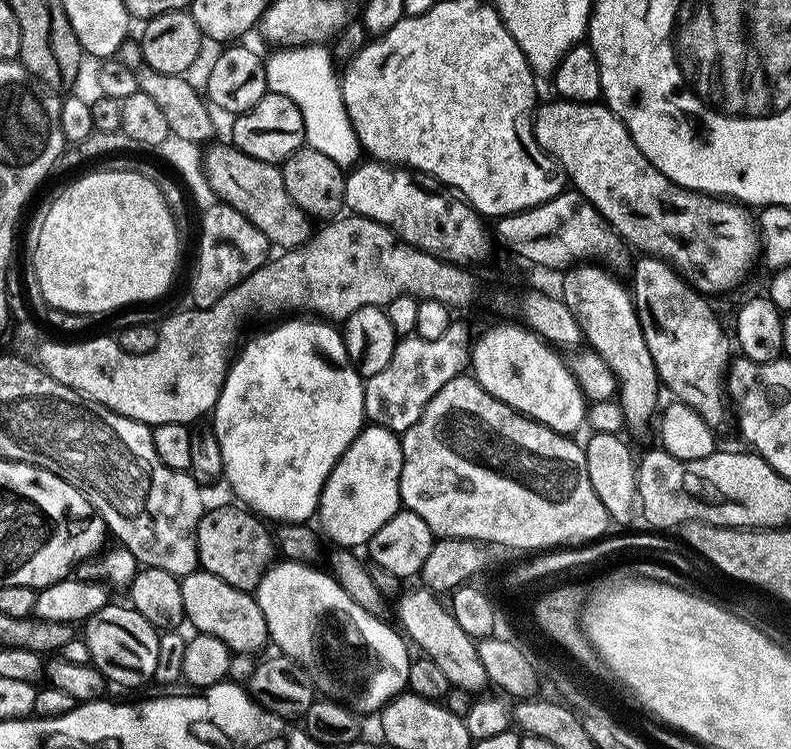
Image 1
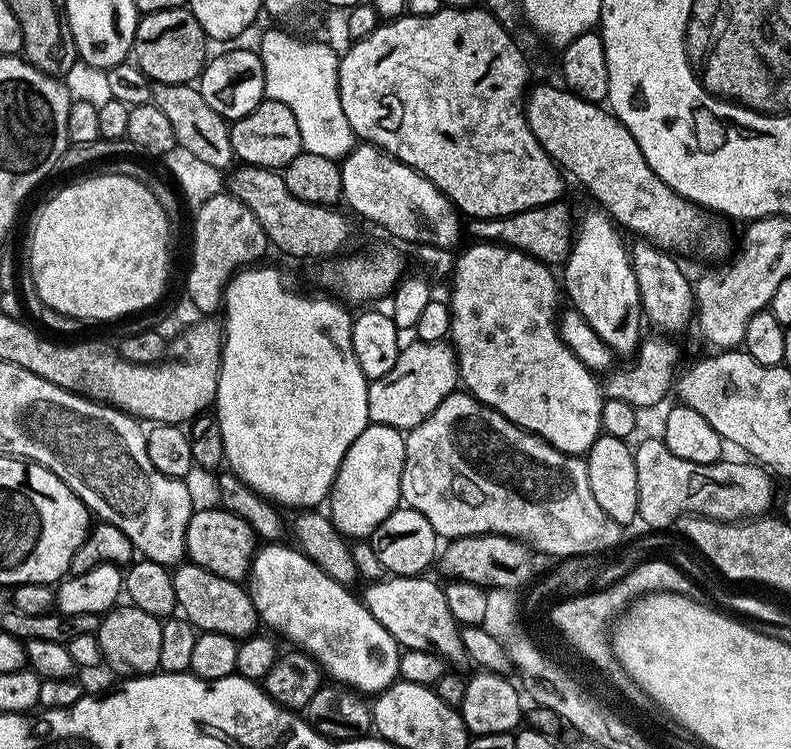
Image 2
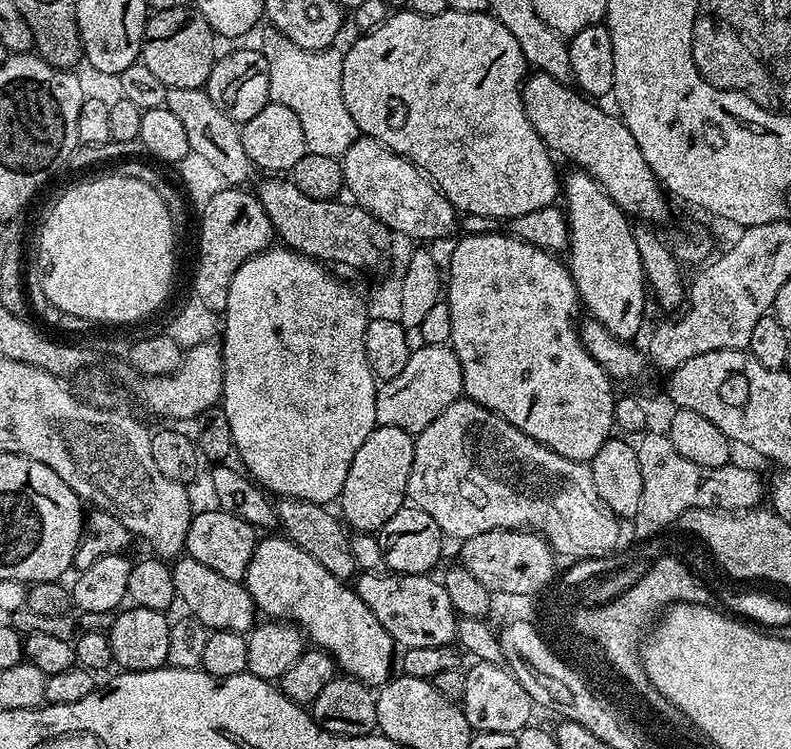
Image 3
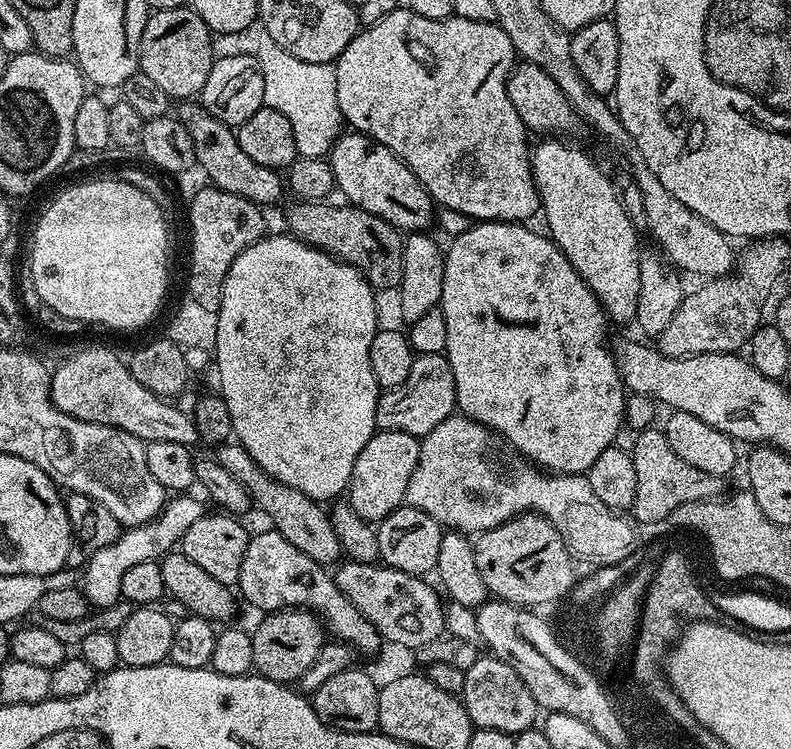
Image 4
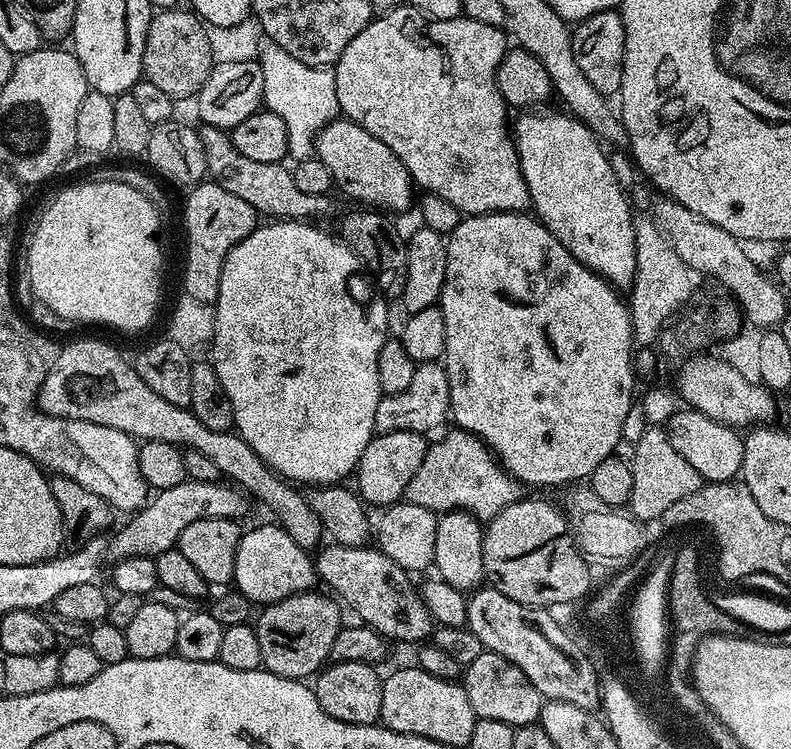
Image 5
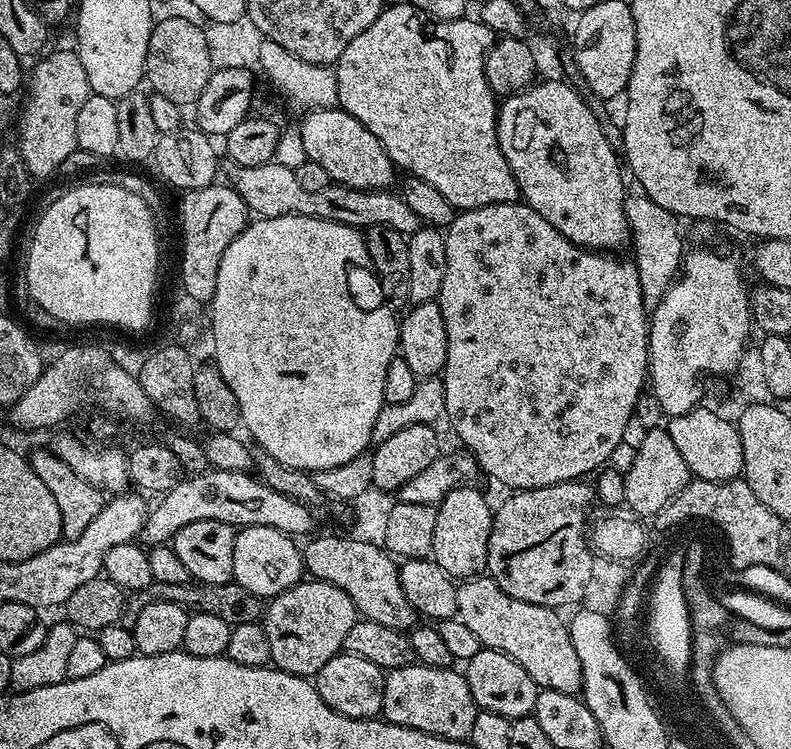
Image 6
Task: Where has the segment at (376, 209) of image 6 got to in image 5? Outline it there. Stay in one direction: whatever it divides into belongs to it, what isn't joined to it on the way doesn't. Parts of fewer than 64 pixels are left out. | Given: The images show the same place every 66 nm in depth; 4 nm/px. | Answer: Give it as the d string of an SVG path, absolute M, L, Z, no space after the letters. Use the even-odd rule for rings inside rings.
M201 127L199 129L202 150L206 150L206 166L208 176L222 190L230 190L242 202L250 202L250 206L264 218L283 218L286 220L303 220L316 218L312 216L328 216L332 212L331 195L302 194L294 182L291 171L283 163L254 162L250 158L242 158L234 146L231 135L223 128Z

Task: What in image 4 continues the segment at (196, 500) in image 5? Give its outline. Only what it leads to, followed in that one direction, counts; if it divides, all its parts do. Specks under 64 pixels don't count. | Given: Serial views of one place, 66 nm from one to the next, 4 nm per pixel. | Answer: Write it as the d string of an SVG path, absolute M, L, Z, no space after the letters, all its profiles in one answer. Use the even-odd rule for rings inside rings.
M176 494L165 503L163 512L153 520L125 527L113 544L95 549L89 555L93 556L88 560L88 569L84 572L84 584L82 583L82 591L89 605L102 609L115 604L121 599L122 578L126 575L126 570L130 570L130 566L138 566L138 562L159 561L179 545L186 530L190 530L190 526L194 526L194 522L198 522L198 518L205 514L206 508L192 494Z

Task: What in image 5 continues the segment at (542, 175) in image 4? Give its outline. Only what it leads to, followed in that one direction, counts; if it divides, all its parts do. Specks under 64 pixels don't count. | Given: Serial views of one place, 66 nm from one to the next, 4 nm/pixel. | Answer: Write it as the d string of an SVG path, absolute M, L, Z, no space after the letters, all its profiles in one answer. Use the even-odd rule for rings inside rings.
M528 110L523 114L517 115L514 120L514 139L516 142L516 153L518 154L518 162L522 166L522 178L526 178L526 190L530 194L532 203L531 211L536 219L541 220L547 228L554 234L554 238L558 238L558 242L562 242L562 246L566 246L566 250L570 250L570 254L574 254L574 258L578 258L578 262L582 262L592 272L597 272L602 279L607 280L613 288L617 290L628 290L632 287L632 279L635 277L635 222L634 211L628 205L628 200L624 197L624 192L620 189L620 180L616 177L616 172L612 169L612 164L608 161L605 145L601 143L597 137L593 136L591 129L583 124L581 120L577 120L575 116L567 111L560 112L544 112L548 110Z

